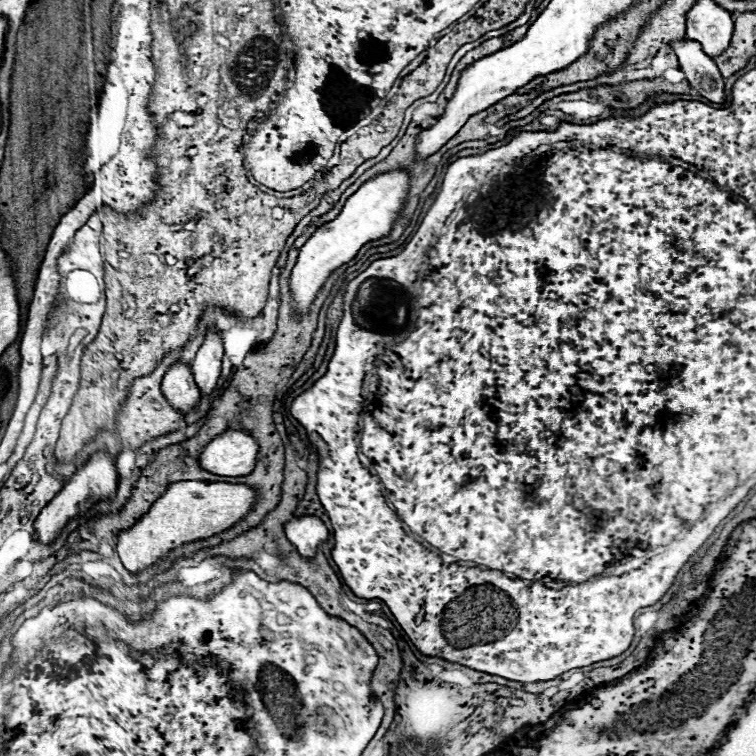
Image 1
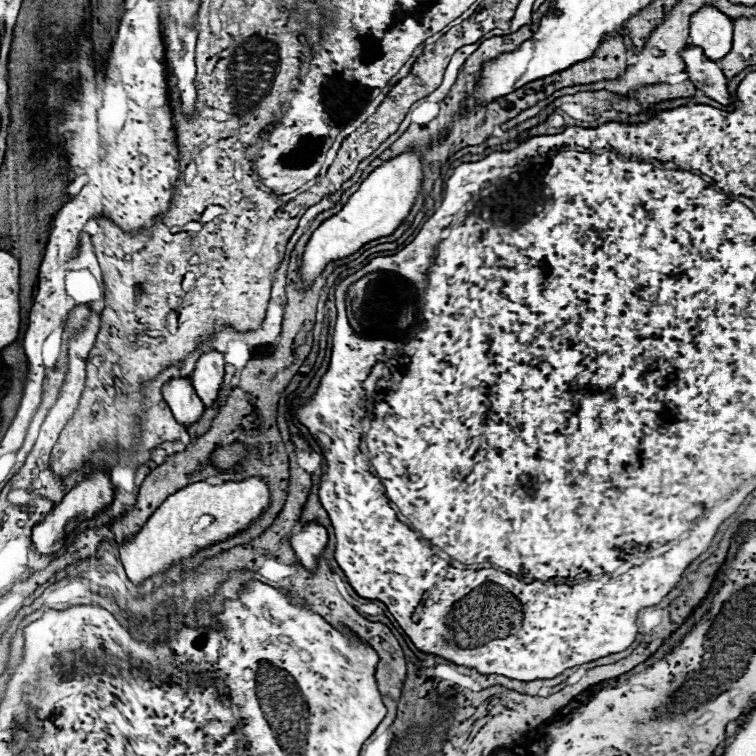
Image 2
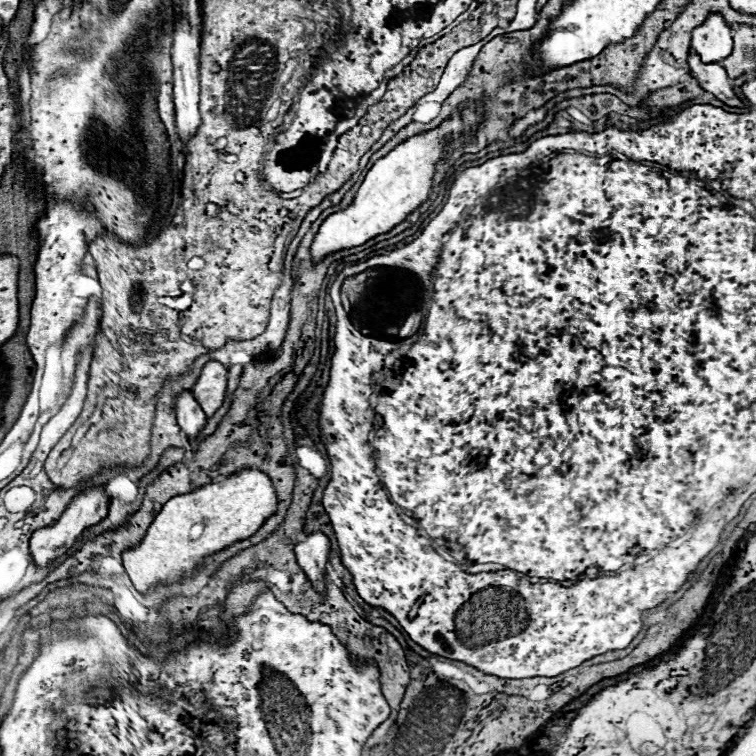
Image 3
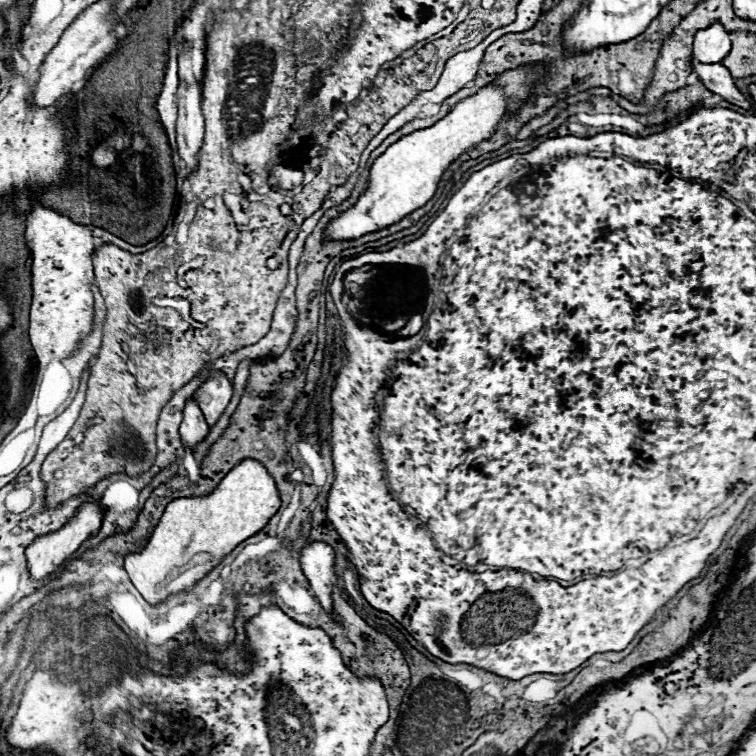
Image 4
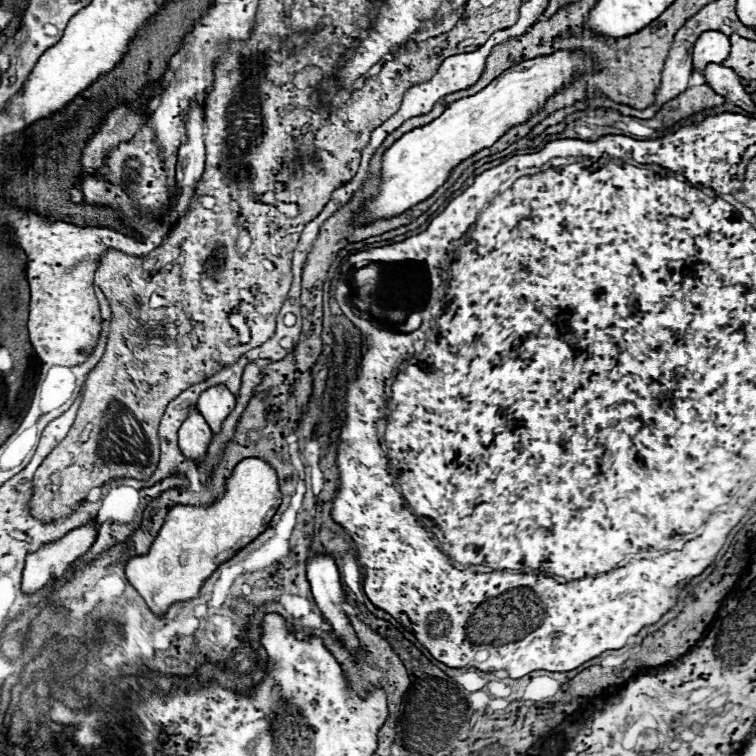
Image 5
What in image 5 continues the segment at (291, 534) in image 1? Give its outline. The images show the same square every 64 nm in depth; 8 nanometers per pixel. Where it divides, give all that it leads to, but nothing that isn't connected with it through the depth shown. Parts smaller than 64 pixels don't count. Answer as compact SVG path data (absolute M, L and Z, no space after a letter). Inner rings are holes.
M314 554L306 560L306 574L312 586L314 600L326 620L332 624L340 640L350 652L358 650L358 640L346 612L342 610L346 596L340 586L340 574L330 554Z

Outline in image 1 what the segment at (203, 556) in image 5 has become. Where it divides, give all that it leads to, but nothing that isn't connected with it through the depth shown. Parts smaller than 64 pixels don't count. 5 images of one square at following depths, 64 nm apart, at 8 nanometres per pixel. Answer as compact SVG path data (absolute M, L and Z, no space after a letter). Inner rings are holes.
M206 480L172 482L134 526L118 534L118 554L130 572L140 572L150 564L158 564L170 550L186 542L228 530L254 506L254 502L256 492L244 484Z

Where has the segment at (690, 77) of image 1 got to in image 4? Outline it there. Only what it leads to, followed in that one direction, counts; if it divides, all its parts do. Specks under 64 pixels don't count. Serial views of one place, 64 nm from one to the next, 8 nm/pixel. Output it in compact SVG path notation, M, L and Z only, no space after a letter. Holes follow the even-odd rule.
M692 60L692 68L698 74L700 82L712 92L722 96L726 102L736 104L740 108L750 108L750 102L740 94L740 90L734 84L734 78L730 76L728 68L722 64L702 64Z

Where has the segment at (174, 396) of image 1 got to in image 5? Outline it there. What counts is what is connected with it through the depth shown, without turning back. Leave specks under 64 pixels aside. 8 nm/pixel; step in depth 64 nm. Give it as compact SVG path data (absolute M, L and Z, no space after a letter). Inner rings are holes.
M190 408L188 418L180 426L180 450L182 450L182 454L186 458L192 458L194 462L198 462L206 454L210 438L212 438L212 430L204 422L198 408Z

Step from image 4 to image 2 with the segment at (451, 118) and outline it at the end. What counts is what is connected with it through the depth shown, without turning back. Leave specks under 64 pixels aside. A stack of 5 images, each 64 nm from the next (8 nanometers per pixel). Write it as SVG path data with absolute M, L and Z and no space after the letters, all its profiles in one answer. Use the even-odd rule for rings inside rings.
M404 152L384 162L380 168L376 168L360 184L360 188L348 198L344 208L336 216L324 220L310 236L302 254L302 264L298 268L302 284L308 288L310 284L314 284L314 280L324 272L324 268L330 262L336 262L354 254L356 250L360 250L364 244L372 240L390 236L408 216L414 204L414 198L420 190L420 182L422 182L422 164L418 156L410 152Z

